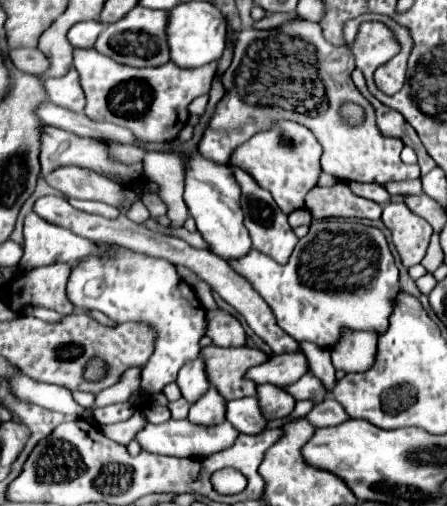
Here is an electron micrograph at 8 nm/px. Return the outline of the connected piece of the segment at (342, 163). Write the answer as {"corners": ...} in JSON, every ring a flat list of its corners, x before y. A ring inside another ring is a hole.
{"corners":[[308,20,290,22,278,30,242,30,236,40,232,64,222,76,224,98,216,104,216,112,198,144,198,152,218,164,226,164,234,148,250,140,250,136,266,132,266,128,272,128,278,120,294,120,314,132,324,150,320,160,322,170,336,176,338,180,384,184,388,180,420,178,418,164,404,164,400,160,400,152,404,148,402,140,388,138,378,132,372,104,358,92,358,88,350,80,350,72,354,70,352,64,354,56,350,48,330,46,322,40,320,26],[324,50,332,52,332,60,348,60,348,80,346,72,332,72,332,104,316,66,316,52],[348,100,360,104,366,110,366,120,358,128,350,128,340,120,340,104]]}

